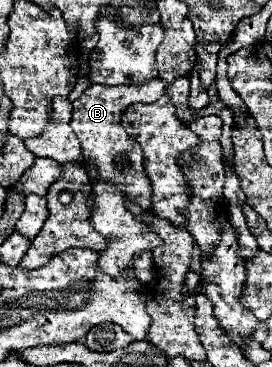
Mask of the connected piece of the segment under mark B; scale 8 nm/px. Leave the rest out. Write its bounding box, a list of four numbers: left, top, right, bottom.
[70,78,164,276]

